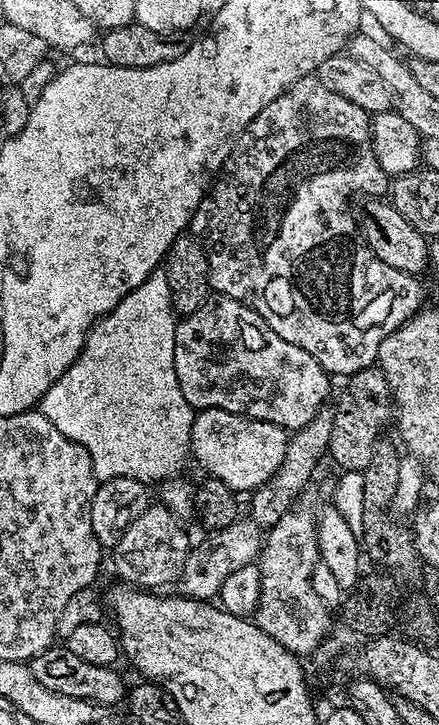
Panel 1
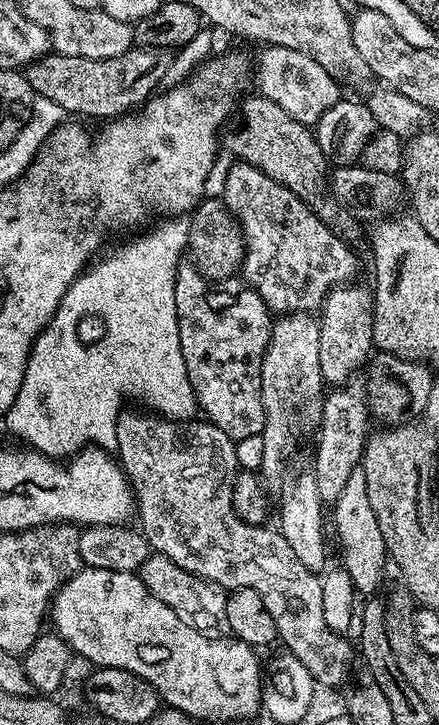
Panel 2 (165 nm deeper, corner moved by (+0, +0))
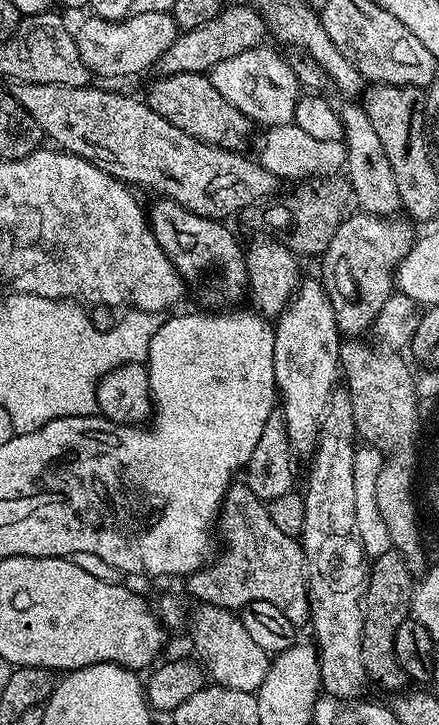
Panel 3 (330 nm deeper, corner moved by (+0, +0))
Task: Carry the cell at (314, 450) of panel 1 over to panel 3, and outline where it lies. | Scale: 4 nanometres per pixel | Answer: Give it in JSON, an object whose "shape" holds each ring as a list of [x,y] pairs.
{"shape":[[[363,210],[352,214],[345,215],[338,226],[329,248],[323,252],[318,272],[337,326],[348,338],[359,337],[362,331],[375,325],[382,306],[394,295],[396,266],[418,239],[417,225],[411,219],[375,216]]]}

